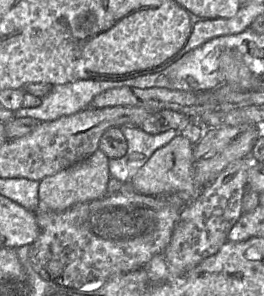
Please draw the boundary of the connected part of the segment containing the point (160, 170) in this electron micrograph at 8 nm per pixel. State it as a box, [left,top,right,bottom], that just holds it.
[130,134,194,196]

